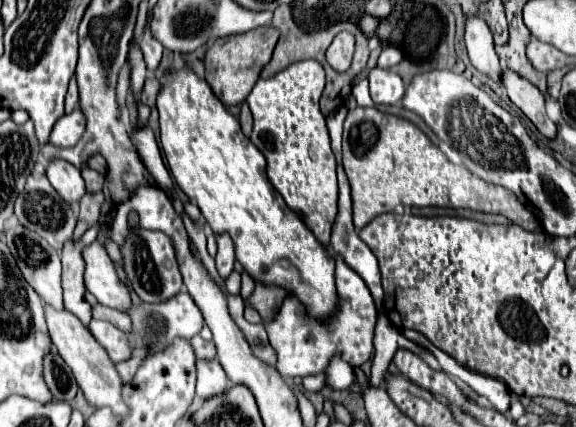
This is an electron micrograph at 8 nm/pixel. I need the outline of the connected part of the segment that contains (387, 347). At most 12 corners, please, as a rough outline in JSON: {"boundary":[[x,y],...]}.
{"boundary":[[385,314],[375,324],[371,386],[381,386],[399,348],[418,355],[431,352],[408,340]]}

